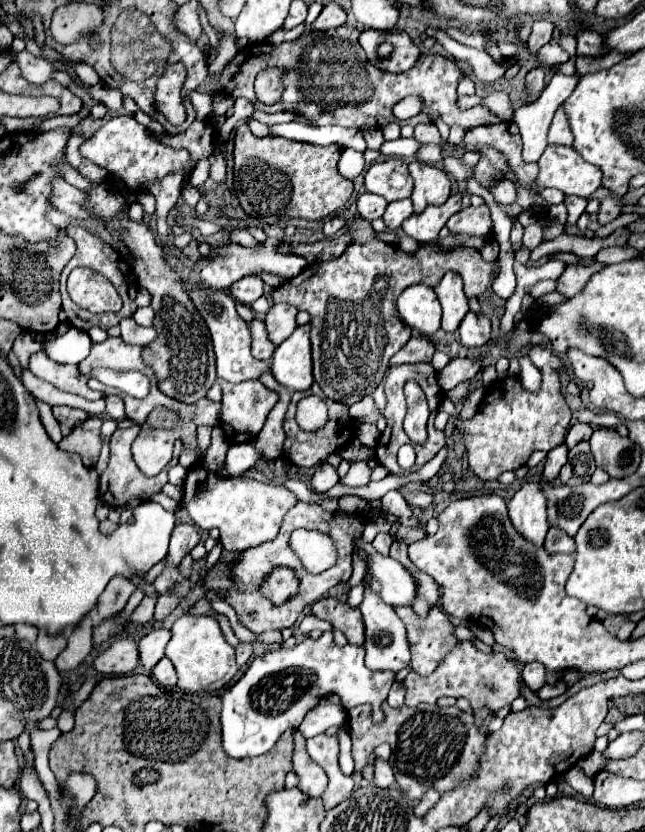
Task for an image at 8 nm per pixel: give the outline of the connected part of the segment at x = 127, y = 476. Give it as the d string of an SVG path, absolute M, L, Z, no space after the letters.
M136 424L130 426L128 430L116 430L112 440L110 440L110 462L108 468L104 470L104 474L100 476L100 496L102 502L116 508L116 506L138 506L142 502L142 498L160 492L160 488L168 482L166 470L162 470L158 476L148 477L140 474L140 468L134 464L132 454L130 454L130 446L136 438L136 432L140 432L140 428L136 430Z

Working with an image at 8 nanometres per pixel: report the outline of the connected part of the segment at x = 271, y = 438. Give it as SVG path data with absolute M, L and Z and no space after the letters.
M264 372L258 380L262 384L266 384L268 388L280 393L277 404L268 414L268 420L262 428L262 432L256 436L256 450L260 450L262 458L264 460L276 460L282 456L282 444L284 444L282 420L284 420L292 392L279 384L275 378L272 378L272 372Z

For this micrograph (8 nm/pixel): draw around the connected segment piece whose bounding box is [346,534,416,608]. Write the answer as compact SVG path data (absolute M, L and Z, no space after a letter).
M362 534L354 542L354 548L358 548L360 558L366 562L366 576L358 586L350 588L346 598L348 606L358 608L366 588L390 606L410 606L416 596L416 584L410 572L400 562L378 554L372 544L362 540Z

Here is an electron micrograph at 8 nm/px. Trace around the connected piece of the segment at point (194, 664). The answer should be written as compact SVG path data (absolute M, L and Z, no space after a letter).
M182 614L170 632L172 638L166 646L166 658L172 660L178 674L178 686L184 692L216 692L224 688L238 672L234 648L224 640L224 634L214 618Z

